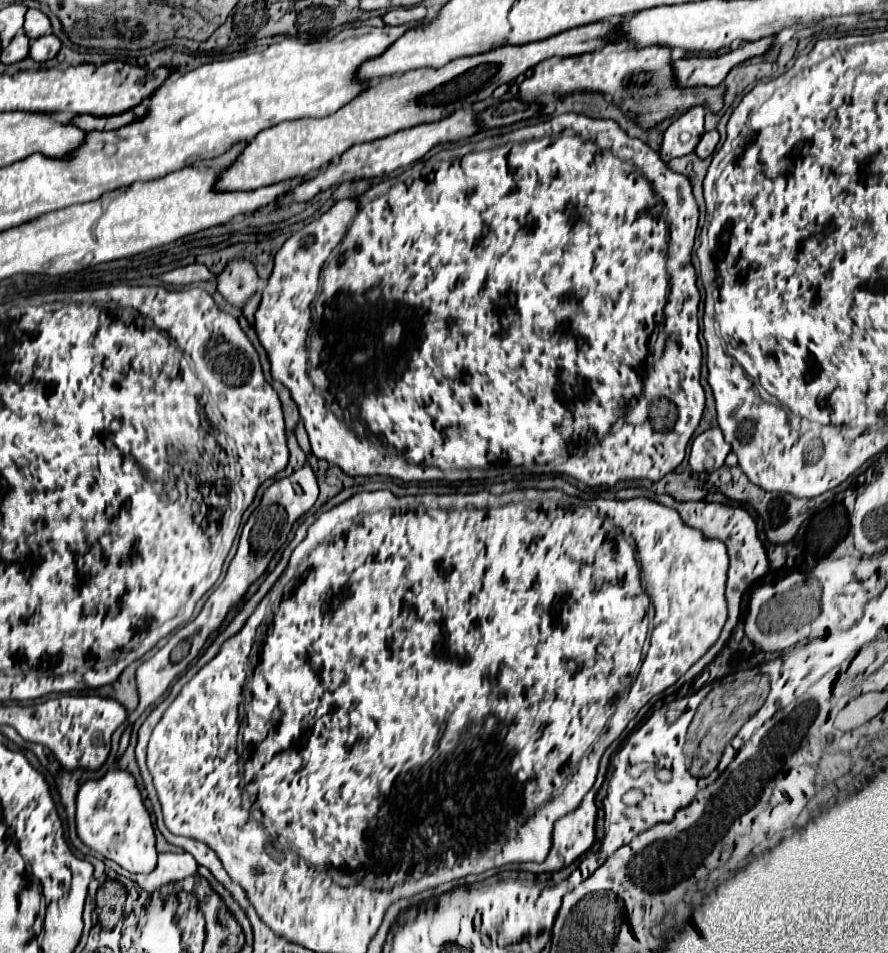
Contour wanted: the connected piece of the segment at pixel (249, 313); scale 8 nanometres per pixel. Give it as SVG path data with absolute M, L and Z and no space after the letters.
M254 293L252 299L248 303L244 303L244 311L242 313L244 313L246 321L250 323L250 327L254 327L254 313L256 313L258 305L260 305L260 293Z

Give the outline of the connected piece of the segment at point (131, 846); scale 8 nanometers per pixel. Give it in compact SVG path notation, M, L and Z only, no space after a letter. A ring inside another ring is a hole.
M108 769L108 773L104 777L88 779L88 781L84 781L84 785L80 785L78 795L76 795L76 827L78 827L78 837L82 839L84 845L88 845L90 849L94 849L98 853L102 851L102 855L106 859L116 861L120 867L128 869L130 873L150 873L156 867L158 852L150 815L142 803L136 781L128 771Z

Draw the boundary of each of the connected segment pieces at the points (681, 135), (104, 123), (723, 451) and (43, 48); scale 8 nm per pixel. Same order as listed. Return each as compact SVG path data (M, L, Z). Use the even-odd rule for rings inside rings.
M692 107L664 131L664 141L660 147L660 159L668 163L670 159L684 157L694 151L694 145L704 135L704 107Z
M78 115L72 119L72 125L78 125L82 131L108 131L114 129L110 123L112 117L94 117L94 115Z
M718 427L704 431L692 443L690 451L690 467L692 471L714 471L724 465L726 455L730 453L730 445L724 441L724 435Z
M42 35L30 43L30 57L38 63L54 59L60 51L60 39L56 35Z

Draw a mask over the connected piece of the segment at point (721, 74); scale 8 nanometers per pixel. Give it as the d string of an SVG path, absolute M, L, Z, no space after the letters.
M764 37L760 41L746 41L738 49L716 57L684 57L674 61L674 73L680 87L708 85L716 87L724 81L728 71L752 57L764 55L774 43L774 37Z

